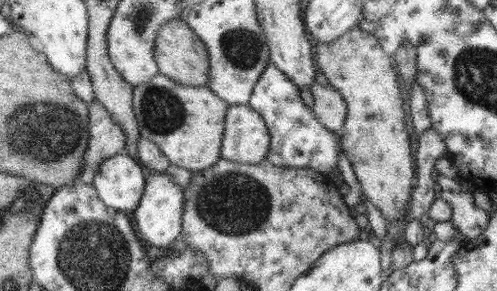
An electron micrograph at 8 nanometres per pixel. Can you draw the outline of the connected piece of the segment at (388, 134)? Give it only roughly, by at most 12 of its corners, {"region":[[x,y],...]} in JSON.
{"region":[[375,35],[318,43],[346,104],[340,148],[386,221],[413,164],[403,99]]}

